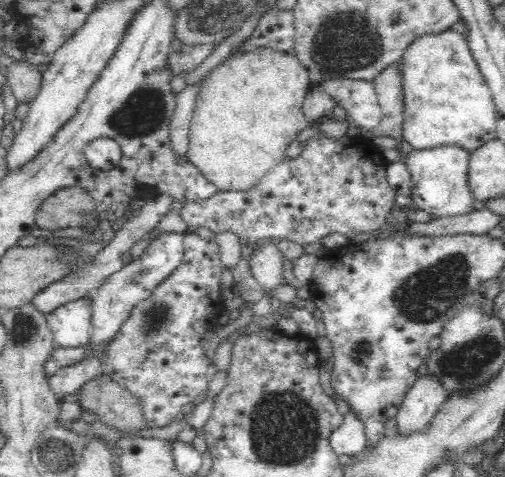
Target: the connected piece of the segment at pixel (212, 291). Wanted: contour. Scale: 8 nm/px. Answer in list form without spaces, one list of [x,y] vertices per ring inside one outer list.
[[[185,233],[183,249],[182,264],[151,292],[150,297],[132,307],[131,313],[114,336],[100,347],[91,347],[86,343],[80,347],[55,348],[45,363],[46,375],[54,375],[57,370],[88,358],[98,358],[98,363],[102,366],[101,373],[110,376],[112,381],[124,387],[138,401],[144,428],[161,428],[166,432],[174,430],[181,419],[180,407],[193,403],[202,395],[217,372],[212,367],[212,360],[204,354],[200,339],[219,327],[219,316],[226,311],[222,300],[223,266],[218,244],[213,239],[202,239],[195,233]]]

